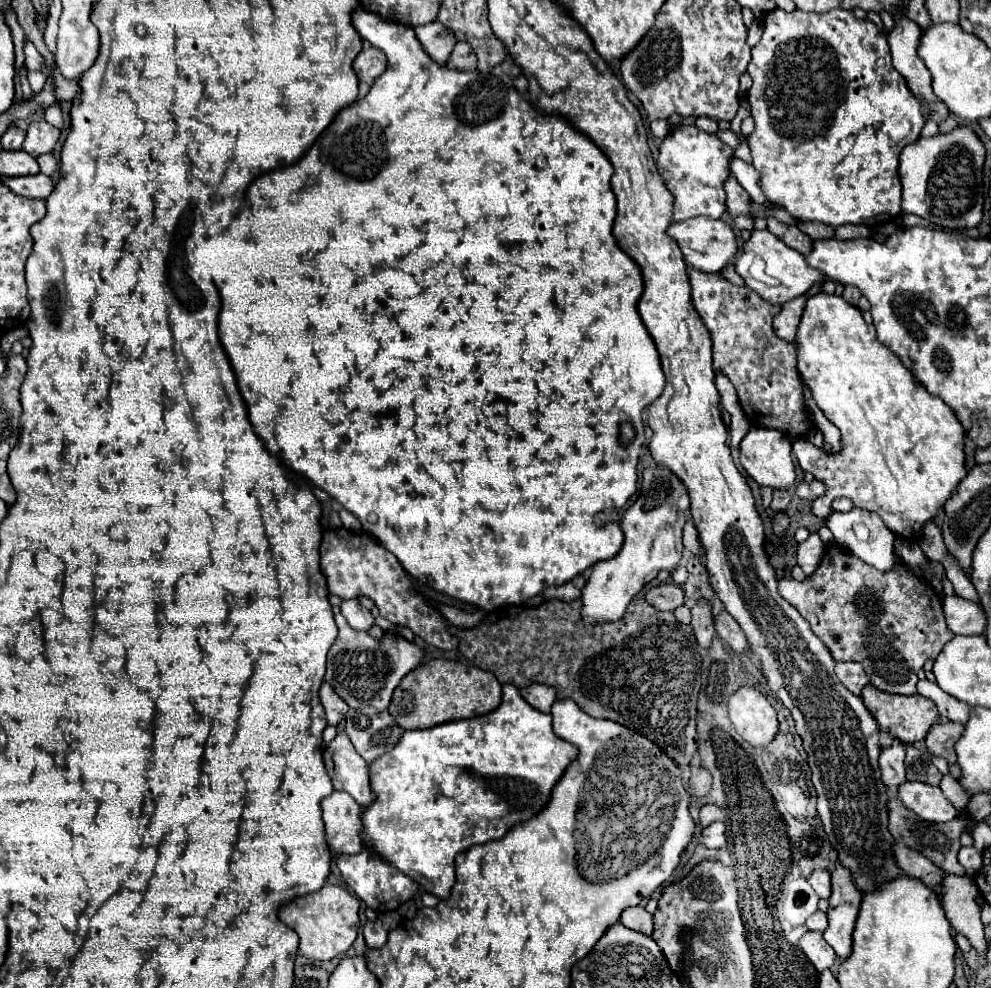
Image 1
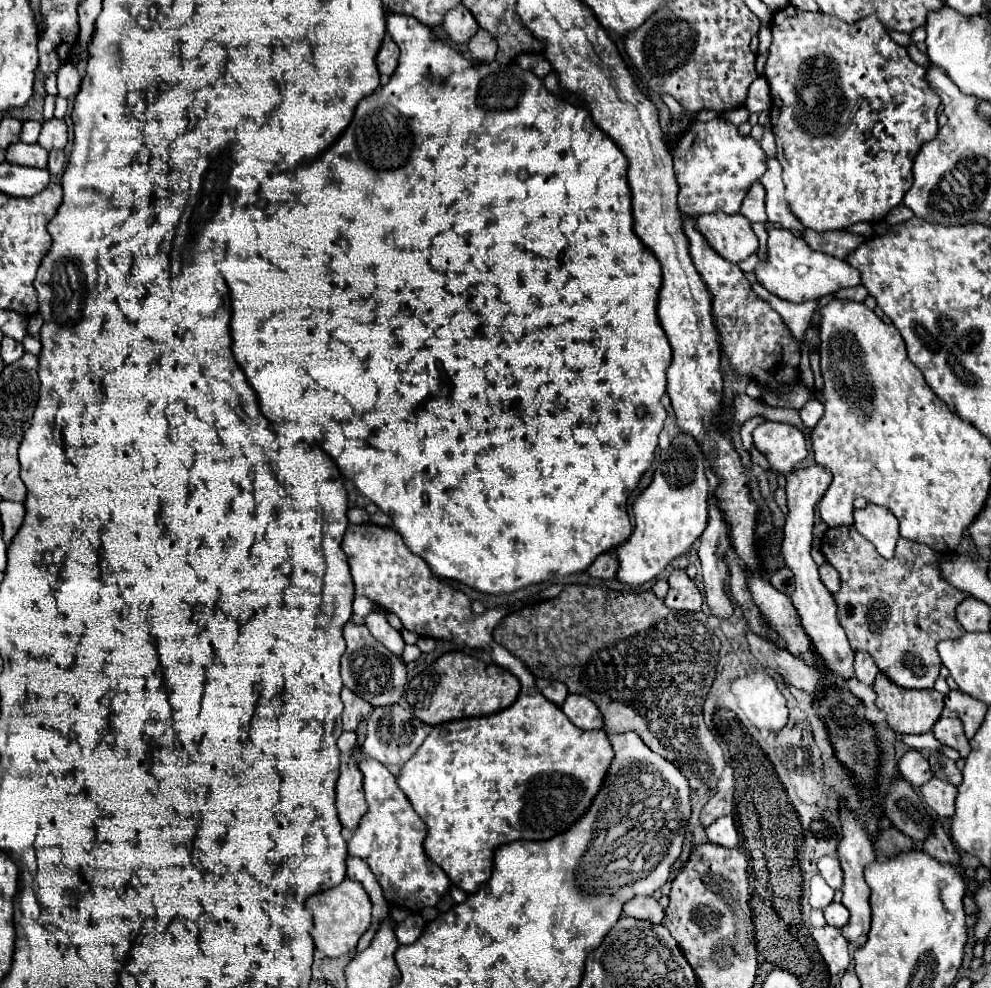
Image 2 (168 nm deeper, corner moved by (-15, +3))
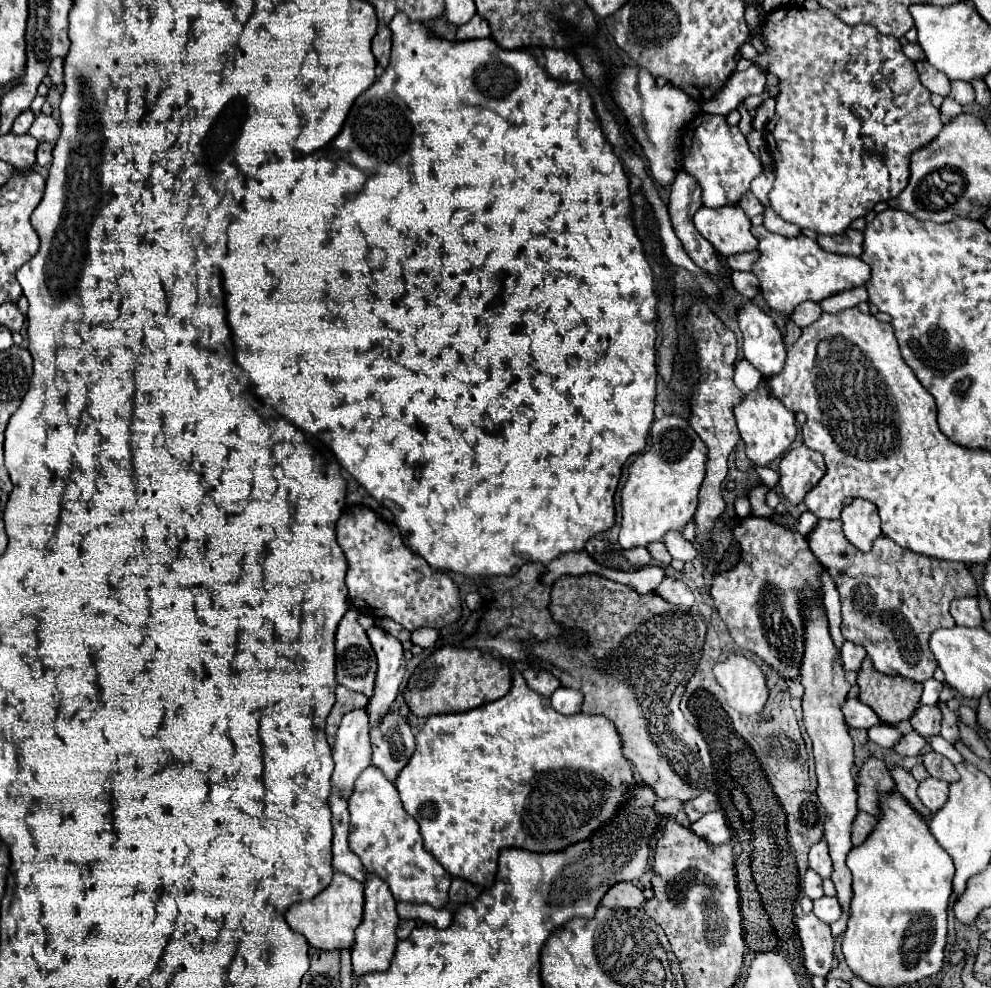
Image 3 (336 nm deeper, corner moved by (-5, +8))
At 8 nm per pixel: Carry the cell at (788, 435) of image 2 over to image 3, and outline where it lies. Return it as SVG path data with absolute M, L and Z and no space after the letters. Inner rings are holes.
M764 380L758 384L758 388L754 392L746 394L742 398L742 402L734 408L734 418L738 424L740 436L746 444L746 456L758 466L766 466L774 458L782 456L796 438L796 416L794 416L794 412L790 412L780 400L776 400L772 396L770 386Z

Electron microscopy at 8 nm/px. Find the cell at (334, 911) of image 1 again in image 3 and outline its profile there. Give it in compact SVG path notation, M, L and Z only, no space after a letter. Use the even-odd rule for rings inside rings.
M336 872L326 890L322 890L308 902L290 906L284 918L292 930L304 934L310 946L322 950L342 950L342 948L352 948L354 930L362 922L362 910L364 910L364 886L358 880L342 872Z

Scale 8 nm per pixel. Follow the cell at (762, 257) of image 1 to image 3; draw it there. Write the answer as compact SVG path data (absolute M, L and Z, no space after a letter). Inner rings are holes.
M752 226L752 234L758 238L758 260L752 272L760 280L760 292L770 308L782 316L790 316L794 308L806 300L822 302L844 290L864 286L870 280L870 266L854 256L840 256L822 250L812 238L796 236L784 238L768 232L764 226Z

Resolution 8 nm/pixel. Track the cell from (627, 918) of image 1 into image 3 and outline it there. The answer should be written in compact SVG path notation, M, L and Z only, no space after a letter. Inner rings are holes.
M618 882L604 894L600 904L608 908L640 908L644 904L644 894L632 882Z

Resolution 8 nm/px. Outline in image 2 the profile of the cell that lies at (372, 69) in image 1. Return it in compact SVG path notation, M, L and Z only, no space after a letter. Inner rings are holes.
M386 35L382 41L382 47L376 55L376 65L378 65L378 71L388 77L394 73L394 69L398 65L398 45L392 41L390 35Z

